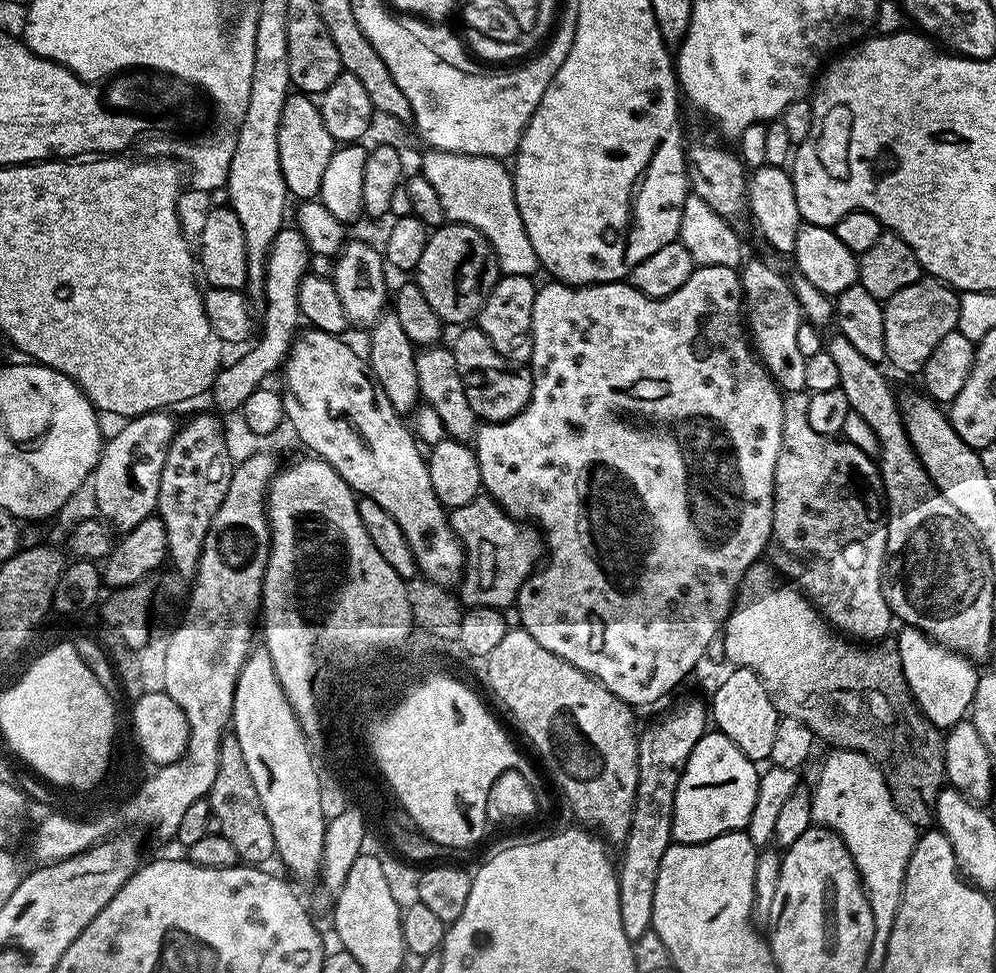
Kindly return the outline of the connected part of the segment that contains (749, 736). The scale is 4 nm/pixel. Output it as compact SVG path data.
M733 667L731 671L710 699L711 723L752 761L767 761L781 715L776 711L774 702L770 702L770 694L766 694L766 686L762 686L754 670Z

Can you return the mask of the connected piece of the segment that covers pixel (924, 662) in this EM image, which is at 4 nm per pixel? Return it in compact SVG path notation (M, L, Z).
M907 626L901 627L900 637L894 640L896 652L902 658L902 670L906 682L910 686L912 696L916 699L916 704L920 707L920 713L926 717L935 728L949 730L957 723L963 721L969 715L974 698L974 690L978 686L980 672L977 665L969 660L967 656L962 656L958 652L952 652L949 648L943 648L935 640L918 631L916 628Z

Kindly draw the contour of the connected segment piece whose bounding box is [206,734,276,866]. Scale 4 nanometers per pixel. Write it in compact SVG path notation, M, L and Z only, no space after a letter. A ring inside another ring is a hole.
M226 734L220 743L220 753L218 754L218 774L214 774L214 786L212 791L206 797L209 804L212 805L212 812L218 814L219 820L222 821L222 830L220 835L230 838L230 843L233 844L234 850L238 850L238 858L245 864L253 866L264 866L269 862L268 859L273 859L276 856L276 847L274 846L274 830L270 830L270 821L266 819L266 810L262 810L262 798L258 798L258 790L254 790L254 778L250 778L250 769L246 767L246 758L242 754L242 746L238 746L238 738L235 734Z

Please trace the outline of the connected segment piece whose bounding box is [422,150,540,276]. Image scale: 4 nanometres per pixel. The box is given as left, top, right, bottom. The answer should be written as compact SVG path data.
M439 150L425 153L422 174L438 193L445 217L451 223L465 224L481 232L488 239L503 275L532 276L540 268L540 260L534 254L534 246L530 246L522 214L518 214L509 165L495 156L467 156Z

